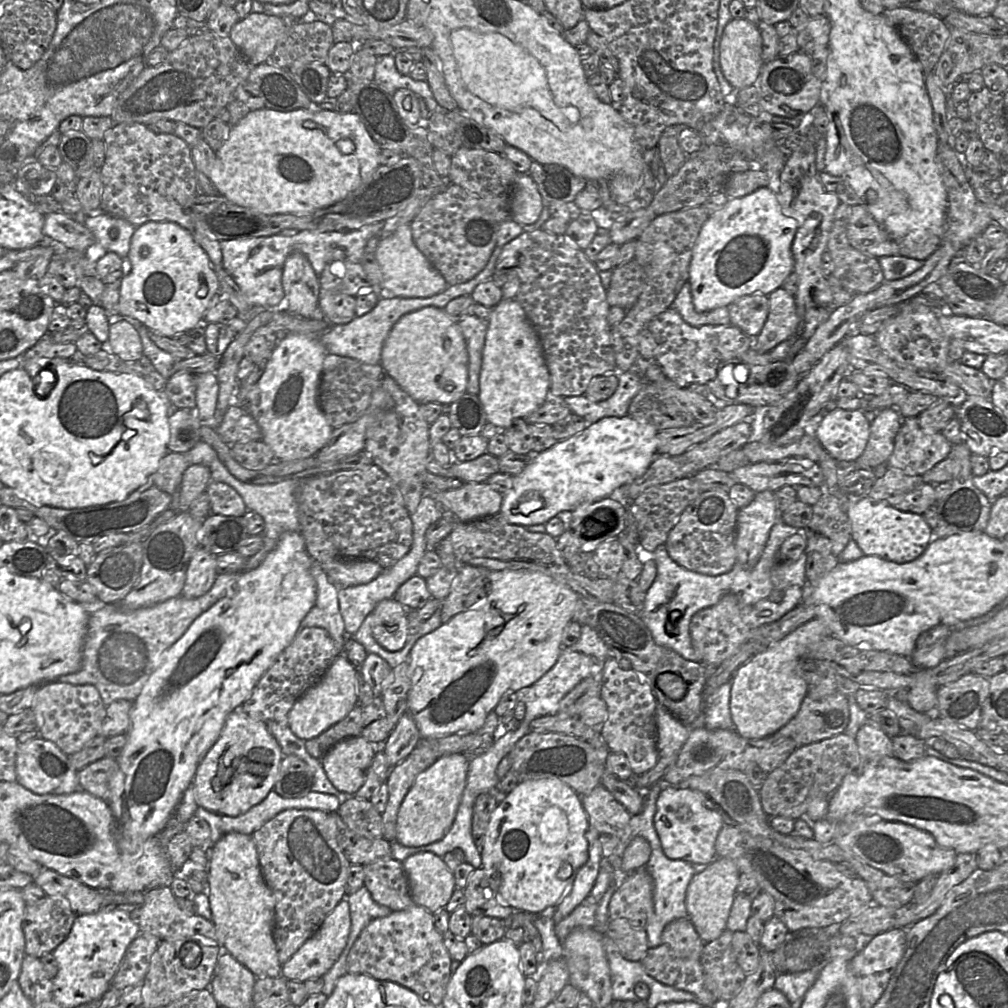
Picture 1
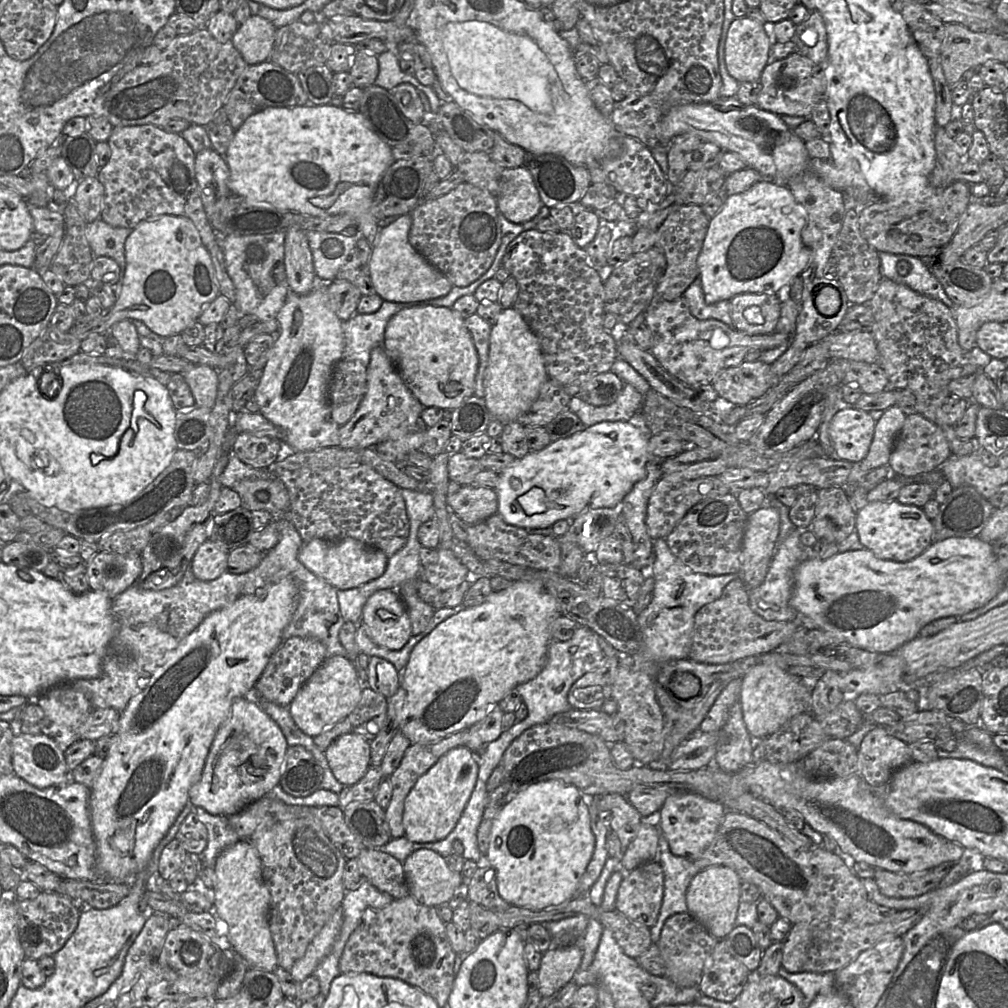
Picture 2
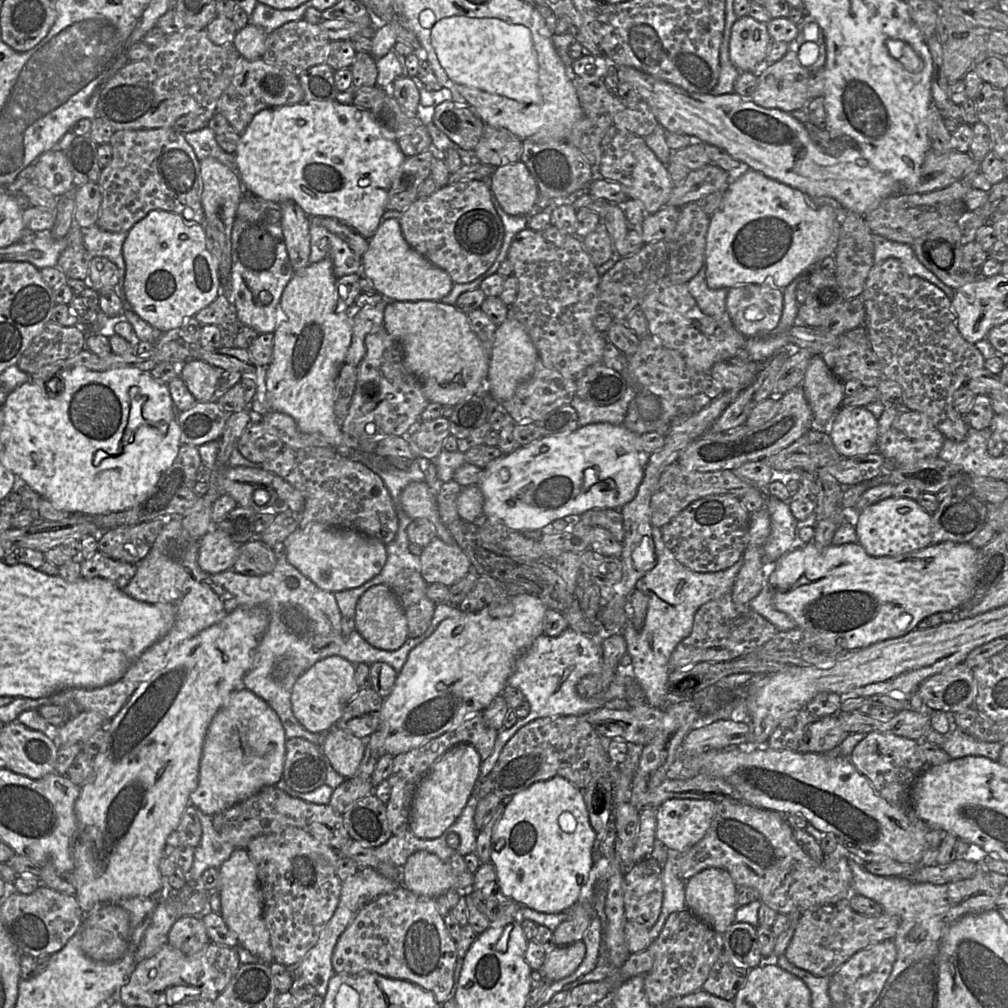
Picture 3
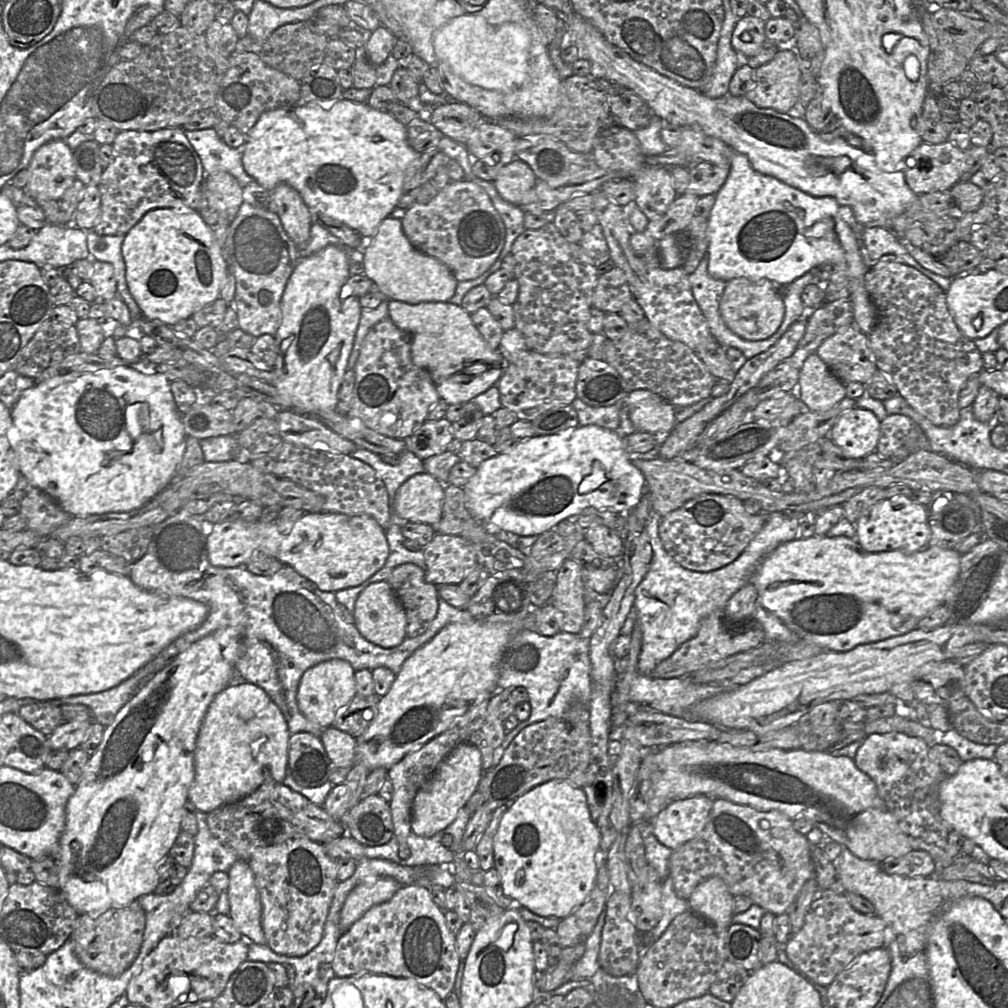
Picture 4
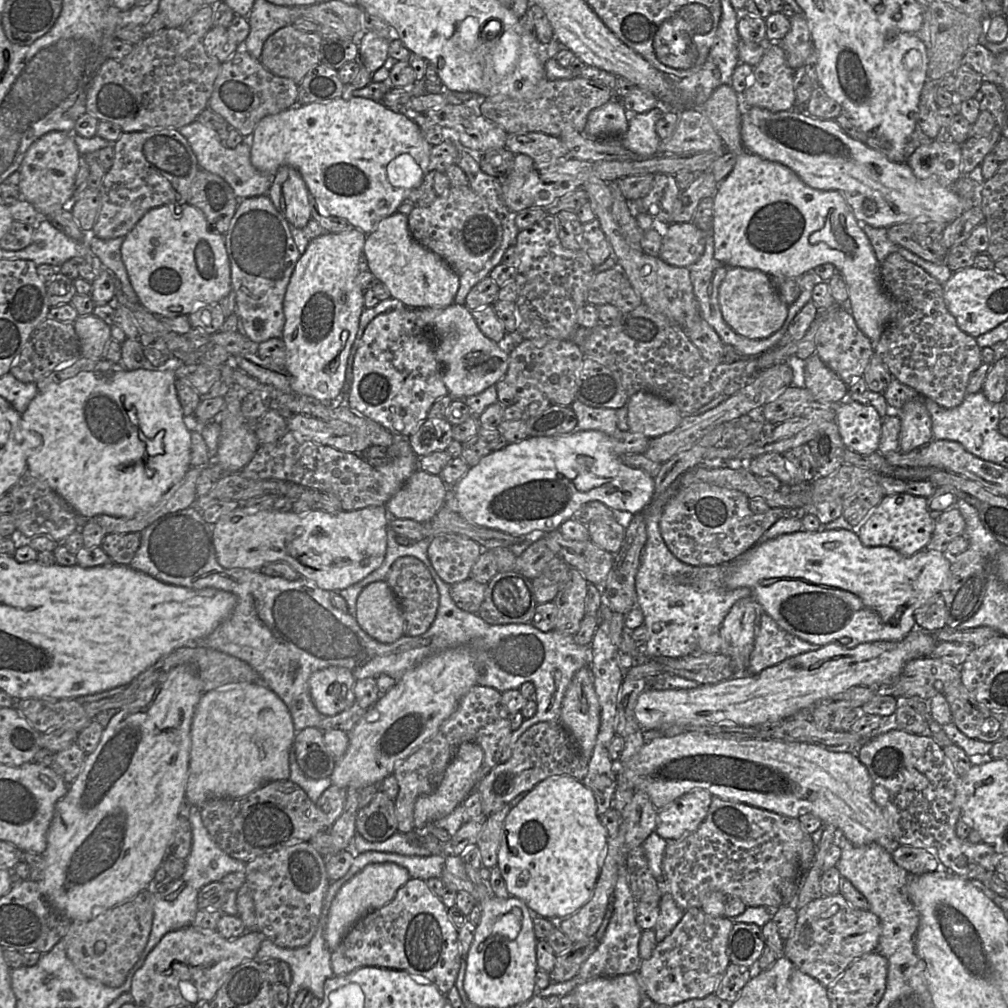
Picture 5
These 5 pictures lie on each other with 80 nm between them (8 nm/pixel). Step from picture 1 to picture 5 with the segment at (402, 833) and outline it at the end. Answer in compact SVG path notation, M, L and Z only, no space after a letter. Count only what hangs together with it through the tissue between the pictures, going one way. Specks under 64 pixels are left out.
M465 742L459 746L438 789L432 794L417 798L414 808L415 829L423 829L427 824L437 822L449 815L458 805L463 804L469 794L477 788L477 773L483 760L484 751L477 743Z

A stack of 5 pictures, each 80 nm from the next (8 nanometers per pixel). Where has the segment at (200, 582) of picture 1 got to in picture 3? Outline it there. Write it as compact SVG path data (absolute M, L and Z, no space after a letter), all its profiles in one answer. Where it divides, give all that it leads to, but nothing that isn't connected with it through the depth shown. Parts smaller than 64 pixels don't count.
M213 526L199 541L197 563L202 571L209 574L224 572L232 569L240 547L241 544Z

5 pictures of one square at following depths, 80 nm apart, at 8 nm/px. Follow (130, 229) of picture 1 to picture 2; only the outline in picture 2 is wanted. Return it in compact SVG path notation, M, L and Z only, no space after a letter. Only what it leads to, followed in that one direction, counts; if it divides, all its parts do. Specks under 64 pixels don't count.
M101 218L86 225L86 237L94 257L111 257L120 266L119 280L111 285L116 300L121 294L126 273L125 242L131 231L131 228L111 226Z

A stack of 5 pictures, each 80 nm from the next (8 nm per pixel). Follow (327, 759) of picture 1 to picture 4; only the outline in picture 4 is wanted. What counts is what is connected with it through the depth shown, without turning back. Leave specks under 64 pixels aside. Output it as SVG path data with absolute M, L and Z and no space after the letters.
M331 726L324 728L320 738L328 757L336 768L351 768L356 763L356 738Z

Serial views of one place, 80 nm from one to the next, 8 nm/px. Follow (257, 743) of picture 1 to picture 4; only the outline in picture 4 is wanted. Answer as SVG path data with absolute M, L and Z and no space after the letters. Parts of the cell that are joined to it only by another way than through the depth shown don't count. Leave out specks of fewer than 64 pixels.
M249 682L230 683L214 697L201 724L188 800L197 811L210 813L243 799L266 780L282 783L290 735L281 710L262 688Z

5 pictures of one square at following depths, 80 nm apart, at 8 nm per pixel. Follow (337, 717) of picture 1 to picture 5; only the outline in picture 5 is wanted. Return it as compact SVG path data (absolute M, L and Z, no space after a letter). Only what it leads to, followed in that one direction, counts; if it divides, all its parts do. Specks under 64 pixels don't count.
M331 666L314 672L309 678L309 692L316 709L324 716L348 710L356 702L356 679L344 667Z

